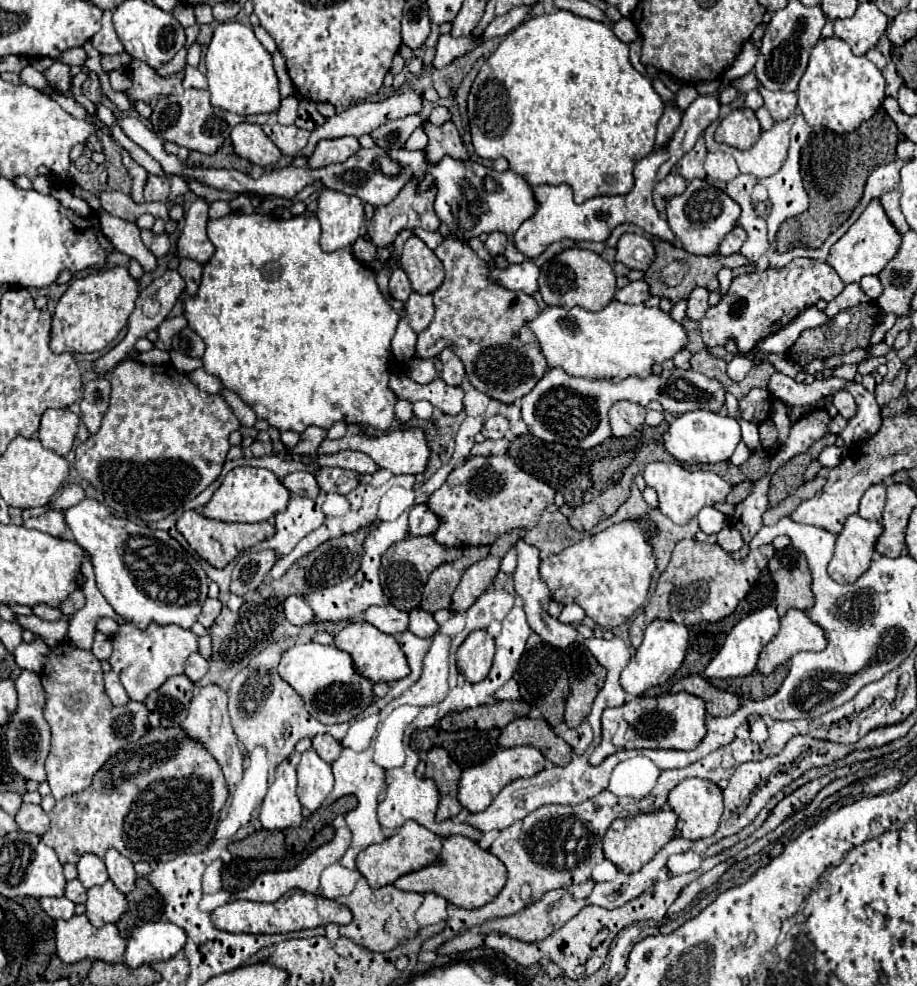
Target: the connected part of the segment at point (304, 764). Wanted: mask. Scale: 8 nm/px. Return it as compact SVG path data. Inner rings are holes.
M314 750L300 754L298 762L298 798L310 812L318 810L320 804L334 788L334 776L330 764L324 762Z

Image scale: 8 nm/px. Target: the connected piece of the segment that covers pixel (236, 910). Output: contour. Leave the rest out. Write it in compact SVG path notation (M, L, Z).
M294 890L288 896L282 896L280 900L270 902L270 904L260 904L260 902L250 902L250 900L232 900L212 912L212 922L218 930L226 930L226 932L234 932L234 934L238 934L238 932L286 934L286 932L294 932L294 930L326 926L330 922L350 924L352 912L344 904L338 904L336 900L328 900L318 894Z

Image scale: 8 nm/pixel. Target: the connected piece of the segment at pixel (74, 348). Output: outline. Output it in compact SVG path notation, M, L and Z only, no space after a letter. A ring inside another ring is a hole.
M122 266L100 270L88 274L86 278L72 280L52 314L52 328L50 328L52 352L76 354L76 352L104 350L126 326L128 316L134 310L136 298L138 298L138 284Z

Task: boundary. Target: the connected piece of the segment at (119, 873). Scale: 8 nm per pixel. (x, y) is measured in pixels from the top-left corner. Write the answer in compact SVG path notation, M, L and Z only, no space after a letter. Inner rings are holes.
M108 850L104 856L104 864L108 868L110 880L116 884L116 888L124 894L134 890L134 882L136 882L136 872L134 872L134 864L122 856L118 850Z

